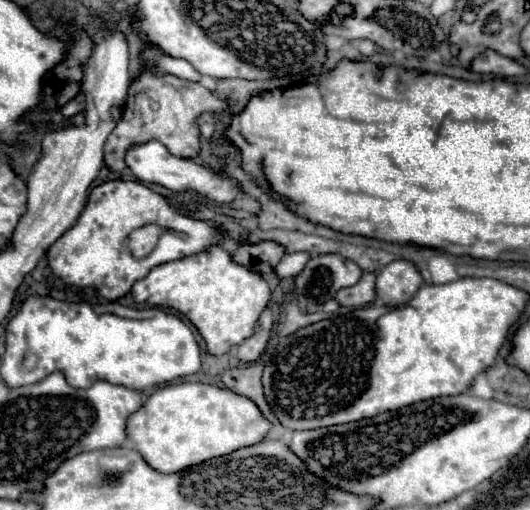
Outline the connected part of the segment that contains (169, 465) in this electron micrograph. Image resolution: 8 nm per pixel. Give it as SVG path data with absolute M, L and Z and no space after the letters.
M180 382L156 390L146 404L128 418L128 440L154 470L168 474L258 444L270 428L272 424L250 398L228 388Z

